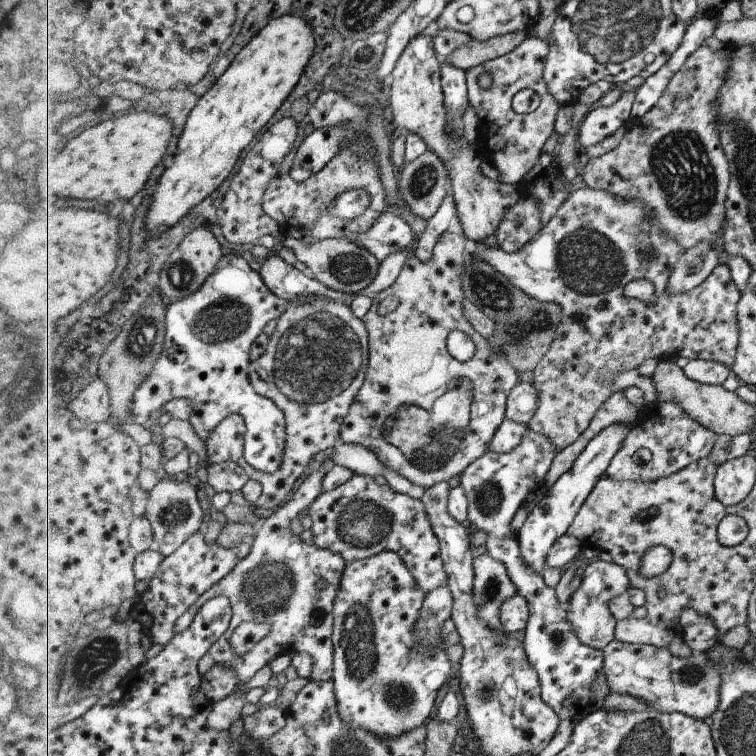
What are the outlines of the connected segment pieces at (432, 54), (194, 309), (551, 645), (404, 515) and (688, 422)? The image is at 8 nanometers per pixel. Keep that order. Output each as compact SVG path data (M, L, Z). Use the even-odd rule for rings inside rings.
M433 31L420 33L402 52L400 60L397 62L396 70L389 76L392 85L390 96L390 108L394 117L394 122L402 129L407 129L410 133L421 136L430 150L433 150L448 167L450 179L452 180L452 192L458 207L458 219L467 239L475 241L475 244L496 235L501 222L505 219L505 214L520 202L522 194L519 184L507 185L499 183L497 180L487 178L481 172L481 158L477 156L475 145L469 146L467 142L459 136L457 132L451 135L448 132L448 111L444 108L444 90L442 86L442 60L436 52L436 43L433 38Z
M228 254L221 260L217 271L208 278L197 292L172 302L166 315L166 342L163 353L152 374L137 390L132 406L134 423L144 426L153 410L167 405L174 399L188 399L194 405L193 417L189 420L202 440L207 441L213 430L224 420L237 414L246 422L244 456L248 464L266 474L276 474L284 462L288 438L287 419L280 407L269 398L259 395L250 380L252 350L265 326L278 320L292 302L277 297L264 284L261 272L255 272L243 256Z
M530 430L529 435L509 453L497 453L488 451L482 458L474 461L466 468L461 476L460 485L468 495L468 521L476 529L486 531L488 535L486 548L488 554L496 560L503 562L508 569L510 578L514 581L518 594L528 600L530 609L530 620L528 628L524 631L525 653L528 660L532 663L533 669L540 676L542 687L542 698L554 712L562 719L577 722L579 718L579 706L587 708L588 700L593 702L592 693L596 686L596 681L600 673L604 670L604 650L595 649L584 644L575 633L573 624L568 618L568 608L559 602L557 592L552 587L547 586L545 580L536 571L531 571L521 555L519 538L517 531L511 530L511 520L522 508L527 496L531 494L539 485L545 484L547 474L551 470L553 462L557 457L558 451L555 444L544 435Z
M355 473L351 480L336 490L324 491L309 508L309 516L313 521L311 528L313 543L321 549L339 554L347 564L360 559L369 559L385 551L392 551L404 560L405 566L412 572L416 582L427 595L441 586L448 586L448 576L441 556L440 539L433 531L428 510L421 499L413 499L407 494L396 492L389 484L379 486L373 477Z
M655 401L648 405L645 411L641 413L639 422L631 428L629 435L625 438L622 450L617 454L616 458L613 458L606 473L611 479L617 481L642 481L643 483L656 482L684 470L695 462L708 458L715 449L718 435L697 419L693 419L680 406L680 403Z

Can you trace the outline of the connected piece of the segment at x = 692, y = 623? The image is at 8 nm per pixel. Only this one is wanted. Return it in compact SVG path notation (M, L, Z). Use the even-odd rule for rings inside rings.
M687 608L679 614L679 624L683 630L683 639L693 652L705 653L719 643L714 621L700 616L694 609Z

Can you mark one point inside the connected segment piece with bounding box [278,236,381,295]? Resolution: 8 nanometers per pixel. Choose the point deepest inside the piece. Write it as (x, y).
(341, 265)

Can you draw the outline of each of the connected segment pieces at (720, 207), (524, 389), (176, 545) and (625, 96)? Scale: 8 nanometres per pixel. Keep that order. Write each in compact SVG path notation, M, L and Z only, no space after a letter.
M710 37L688 60L671 80L661 101L641 118L642 123L626 132L619 147L604 156L589 160L584 166L586 187L608 191L629 199L642 199L652 208L650 217L662 230L681 244L683 251L693 249L702 241L720 245L727 226L727 206L731 182L731 164L721 144L718 121L718 99L728 78L728 71L736 56L733 44Z
M525 376L509 394L506 419L527 425L537 413L539 406L540 393L528 376Z
M167 480L159 482L150 491L150 500L146 507L146 518L152 523L152 530L158 552L165 558L180 550L190 537L199 532L203 524L203 510L199 504L200 486L183 481Z
M623 88L622 96L613 105L607 108L601 106L589 112L580 124L580 145L589 148L616 134L633 115L635 102L635 90Z

